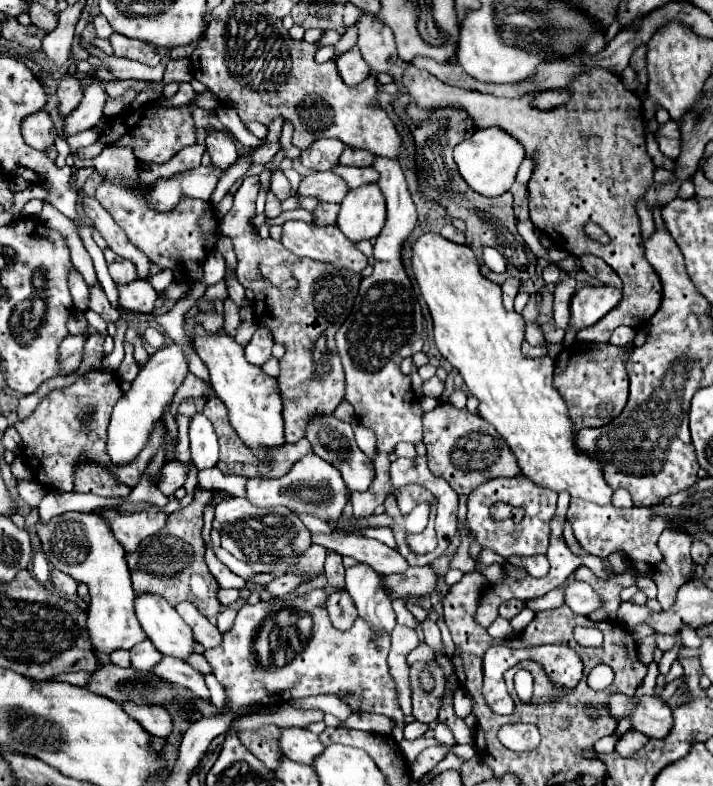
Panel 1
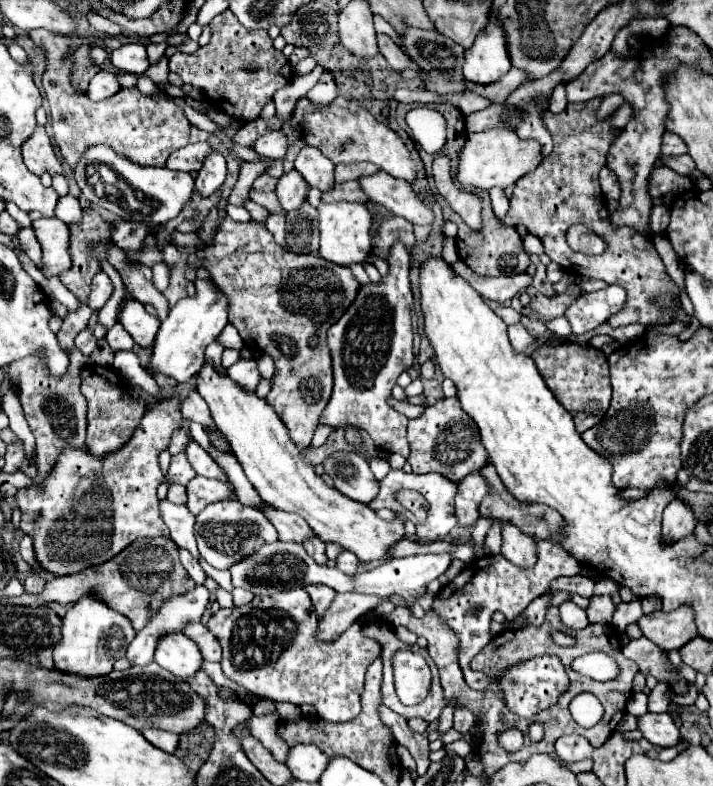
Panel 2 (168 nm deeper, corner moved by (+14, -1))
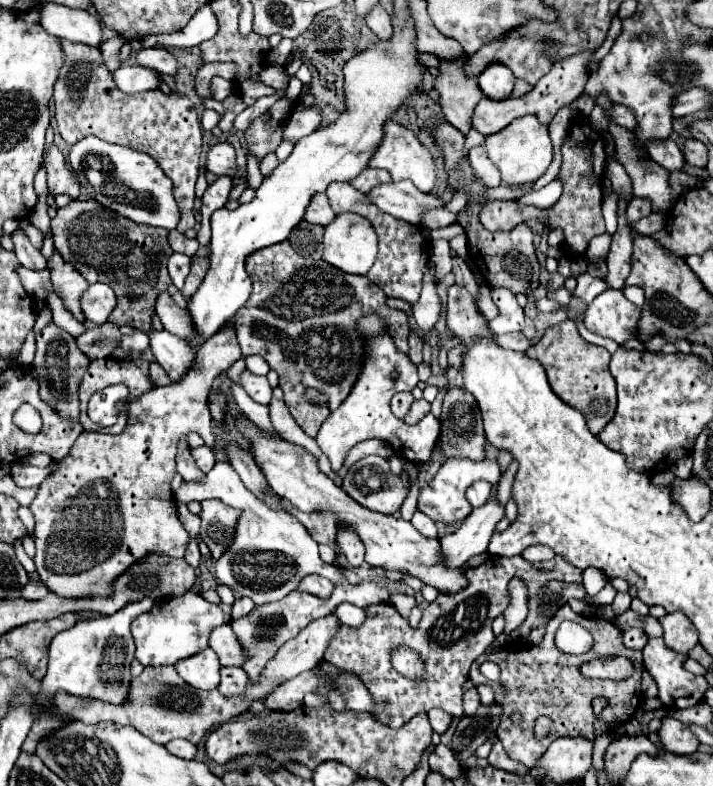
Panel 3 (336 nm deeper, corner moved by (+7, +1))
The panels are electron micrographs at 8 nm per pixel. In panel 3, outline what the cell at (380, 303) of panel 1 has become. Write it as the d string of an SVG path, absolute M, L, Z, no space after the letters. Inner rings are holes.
M377 315L363 317L359 321L359 329L367 337L365 363L363 363L361 375L359 375L357 385L353 387L351 395L321 425L321 429L315 437L319 449L327 455L333 471L339 471L343 467L347 453L353 445L367 441L367 439L381 439L381 441L389 443L397 455L405 457L411 463L427 463L433 457L433 451L435 451L435 445L439 439L439 420L429 412L421 420L421 423L407 425L403 419L397 419L389 407L389 399L397 391L413 391L415 389L415 385L419 383L417 365L413 365L407 355L397 353L397 349L393 349L393 341L389 341L383 321Z

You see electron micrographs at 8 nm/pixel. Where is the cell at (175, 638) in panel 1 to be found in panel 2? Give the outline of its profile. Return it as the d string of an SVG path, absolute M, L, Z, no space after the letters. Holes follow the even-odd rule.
M166 633L158 637L154 661L180 679L188 679L200 669L202 655L192 639L182 633Z

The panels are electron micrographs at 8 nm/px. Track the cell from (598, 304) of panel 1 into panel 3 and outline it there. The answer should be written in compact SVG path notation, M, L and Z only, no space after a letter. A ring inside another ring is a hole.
M607 289L593 299L585 313L585 327L601 337L609 337L619 345L625 345L637 331L641 309L633 305L623 291Z

